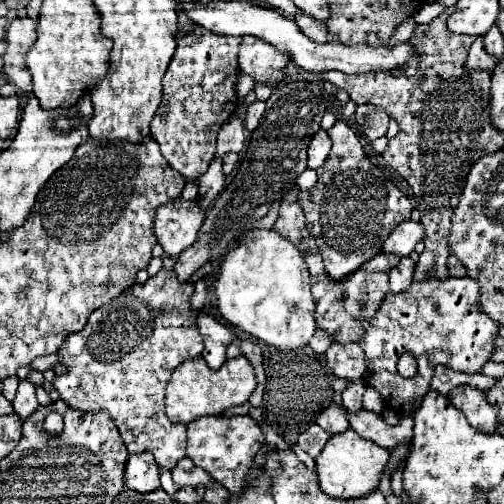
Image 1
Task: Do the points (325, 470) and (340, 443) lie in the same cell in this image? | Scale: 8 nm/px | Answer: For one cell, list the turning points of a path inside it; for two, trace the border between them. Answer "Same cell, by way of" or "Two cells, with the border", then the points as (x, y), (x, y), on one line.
Same cell, by way of (335, 458)

